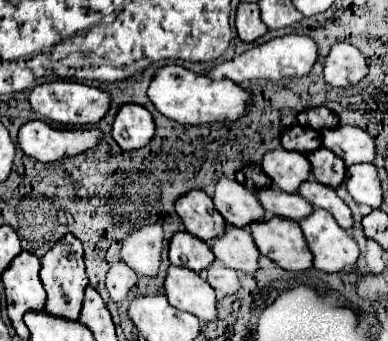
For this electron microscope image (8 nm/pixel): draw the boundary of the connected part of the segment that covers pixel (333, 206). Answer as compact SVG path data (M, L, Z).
M308 179L308 183L302 183L302 187L298 189L298 193L314 207L320 207L320 209L326 209L336 221L340 227L344 229L352 229L354 221L352 221L352 213L350 213L350 207L336 195L334 189L314 181L314 179Z

